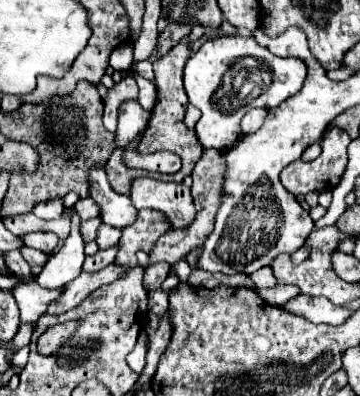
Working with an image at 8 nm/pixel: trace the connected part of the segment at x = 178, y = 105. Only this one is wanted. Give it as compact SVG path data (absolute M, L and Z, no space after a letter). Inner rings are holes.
M180 41L168 55L160 57L156 63L154 63L154 75L156 75L156 85L158 85L158 99L156 99L156 105L152 109L152 117L148 121L148 127L138 143L138 151L144 149L144 153L154 153L154 151L174 151L182 157L182 169L178 173L172 173L172 175L162 175L162 173L146 173L148 177L154 177L154 179L162 179L162 181L176 181L180 183L186 175L192 173L194 165L200 161L202 157L202 145L196 137L194 131L190 131L182 117L184 117L184 111L186 111L186 105L188 105L188 97L184 93L184 85L182 85L182 69L184 69L184 63L186 59L190 57L190 47L186 45L186 41Z

